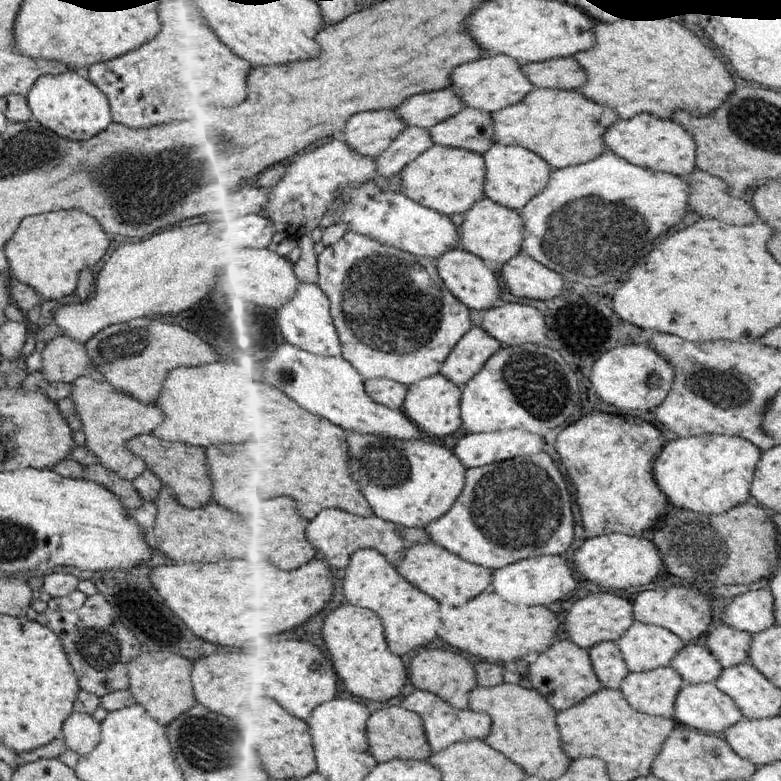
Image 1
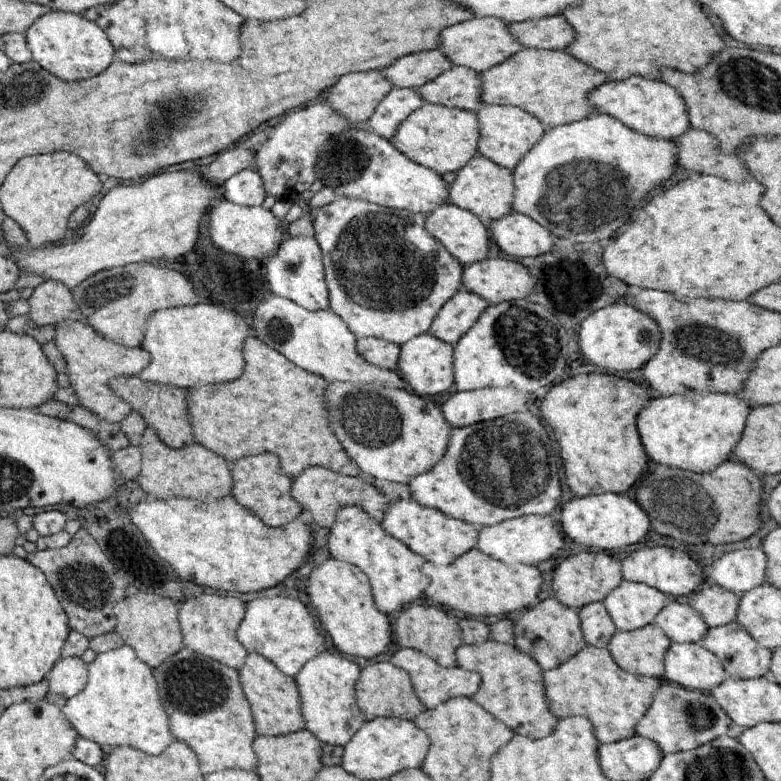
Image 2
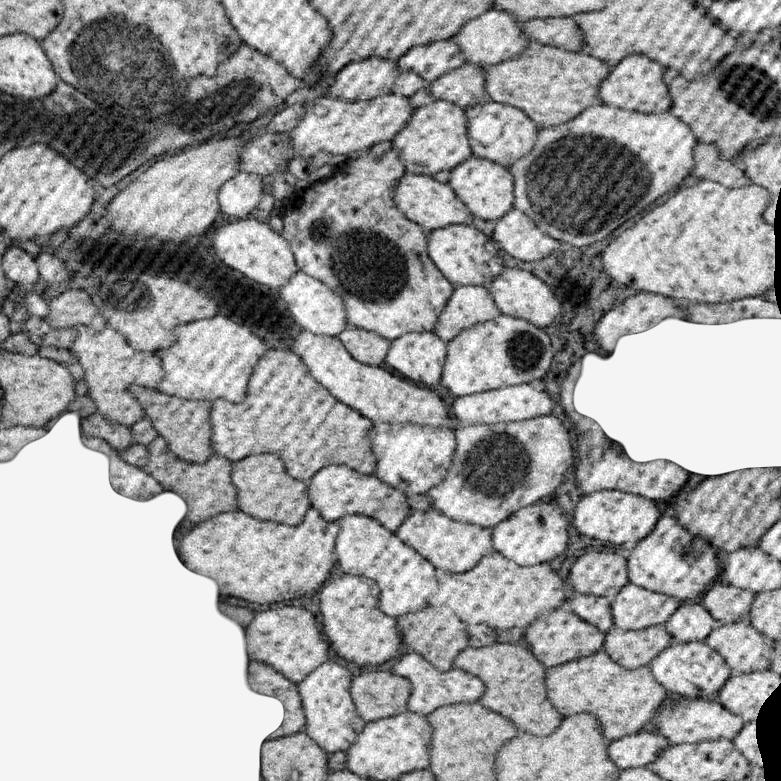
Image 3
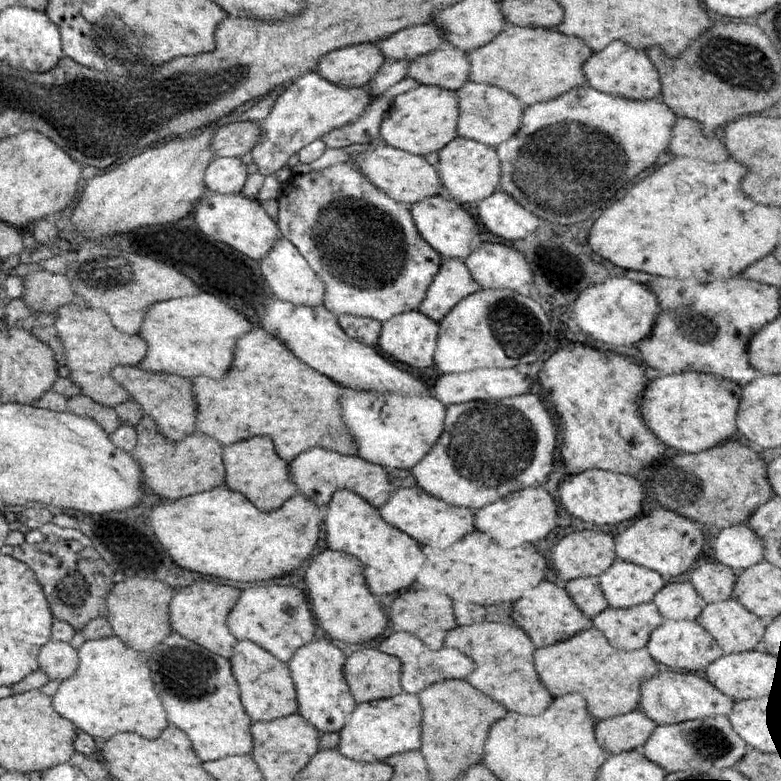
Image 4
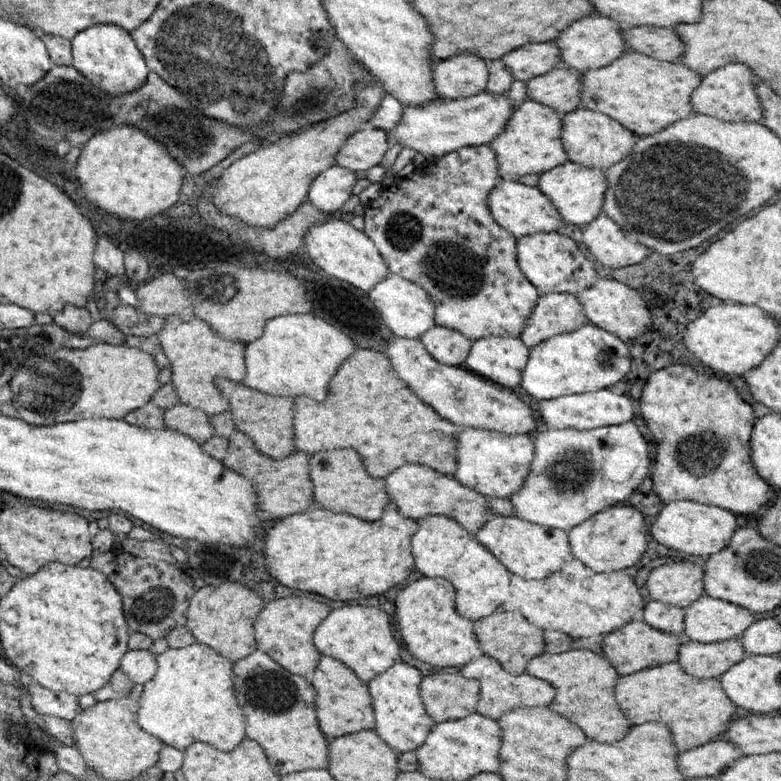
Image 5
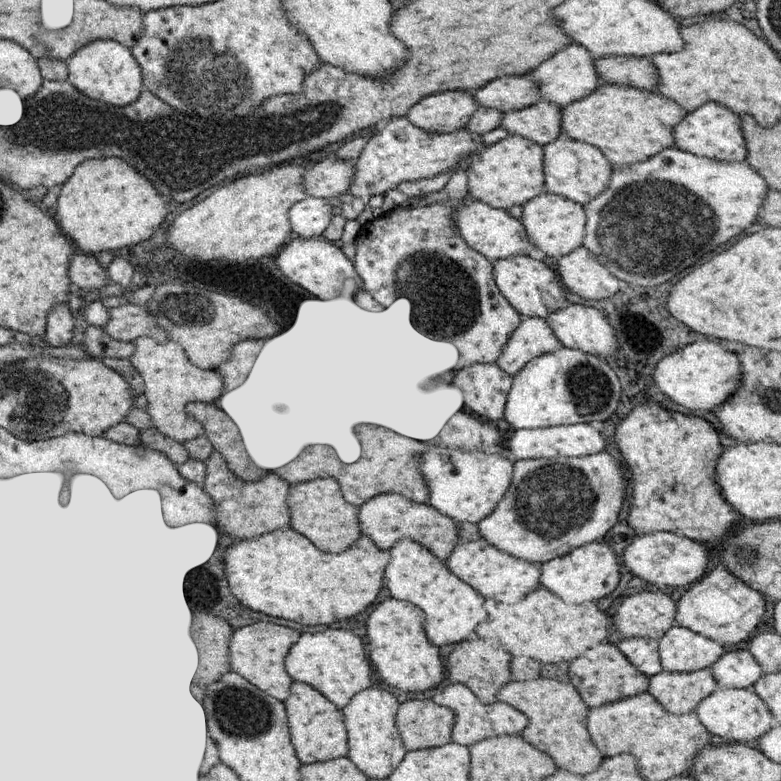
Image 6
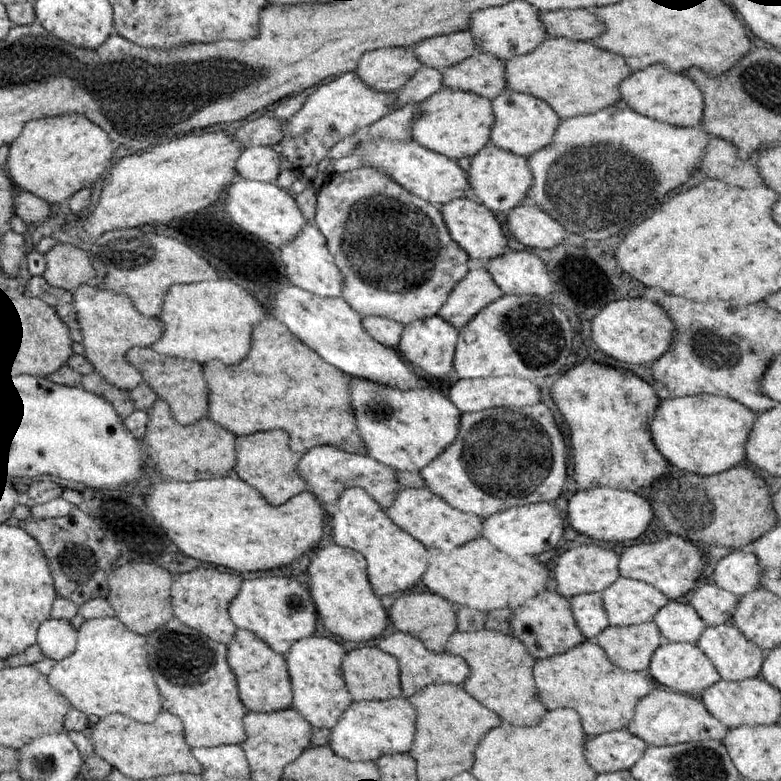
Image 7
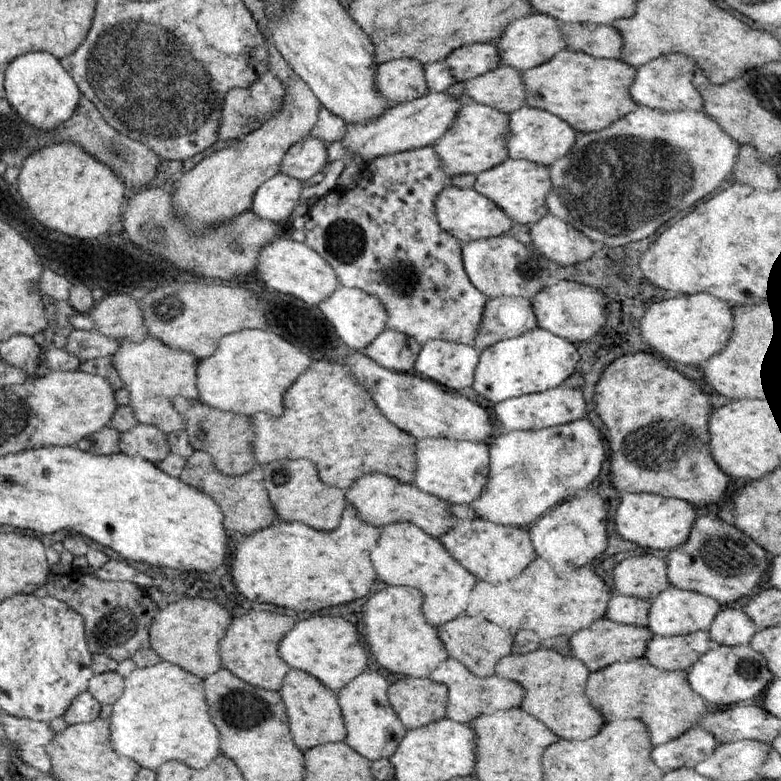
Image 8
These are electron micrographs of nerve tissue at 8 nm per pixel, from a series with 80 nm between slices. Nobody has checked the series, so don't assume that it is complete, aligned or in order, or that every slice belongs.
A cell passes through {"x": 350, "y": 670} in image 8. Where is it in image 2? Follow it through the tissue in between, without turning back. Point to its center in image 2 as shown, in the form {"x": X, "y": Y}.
{"x": 284, "y": 630}

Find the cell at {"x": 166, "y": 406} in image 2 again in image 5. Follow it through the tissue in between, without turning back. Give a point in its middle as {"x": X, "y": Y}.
{"x": 269, "y": 420}

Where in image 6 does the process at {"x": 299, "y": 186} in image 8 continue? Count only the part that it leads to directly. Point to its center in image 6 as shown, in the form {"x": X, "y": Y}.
{"x": 310, "y": 217}

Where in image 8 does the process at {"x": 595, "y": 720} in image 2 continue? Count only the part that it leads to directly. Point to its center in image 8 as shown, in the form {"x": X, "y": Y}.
{"x": 663, "y": 699}

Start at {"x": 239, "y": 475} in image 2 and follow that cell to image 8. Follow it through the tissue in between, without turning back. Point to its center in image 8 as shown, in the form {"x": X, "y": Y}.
{"x": 298, "y": 493}

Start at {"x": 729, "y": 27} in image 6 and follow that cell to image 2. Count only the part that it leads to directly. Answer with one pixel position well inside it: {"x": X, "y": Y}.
{"x": 634, "y": 26}

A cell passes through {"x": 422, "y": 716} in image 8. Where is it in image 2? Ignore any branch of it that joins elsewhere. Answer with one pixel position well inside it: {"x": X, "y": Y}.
{"x": 385, "y": 691}

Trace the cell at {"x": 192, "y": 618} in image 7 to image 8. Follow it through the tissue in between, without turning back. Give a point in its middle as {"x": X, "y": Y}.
{"x": 250, "y": 651}

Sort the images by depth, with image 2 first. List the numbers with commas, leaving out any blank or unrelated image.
2, 1, 7, 4, 6, 3, 5, 8

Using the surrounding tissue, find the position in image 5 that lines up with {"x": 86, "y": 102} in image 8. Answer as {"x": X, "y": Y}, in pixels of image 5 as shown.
{"x": 155, "y": 78}

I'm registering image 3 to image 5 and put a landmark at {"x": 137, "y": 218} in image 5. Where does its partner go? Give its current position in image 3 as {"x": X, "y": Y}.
{"x": 54, "y": 228}

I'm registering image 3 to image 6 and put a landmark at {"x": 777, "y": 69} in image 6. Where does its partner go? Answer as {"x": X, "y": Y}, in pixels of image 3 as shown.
{"x": 690, "y": 21}

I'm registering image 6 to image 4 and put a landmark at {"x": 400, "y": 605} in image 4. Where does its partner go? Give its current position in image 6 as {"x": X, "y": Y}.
{"x": 451, "y": 656}

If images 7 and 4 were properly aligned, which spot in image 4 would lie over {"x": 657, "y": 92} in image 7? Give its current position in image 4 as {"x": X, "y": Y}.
{"x": 610, "y": 73}

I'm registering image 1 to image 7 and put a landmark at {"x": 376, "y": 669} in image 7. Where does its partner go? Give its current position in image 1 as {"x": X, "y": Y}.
{"x": 406, "y": 728}

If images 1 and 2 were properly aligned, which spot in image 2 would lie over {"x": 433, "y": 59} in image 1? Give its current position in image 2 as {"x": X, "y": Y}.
{"x": 432, "y": 17}

